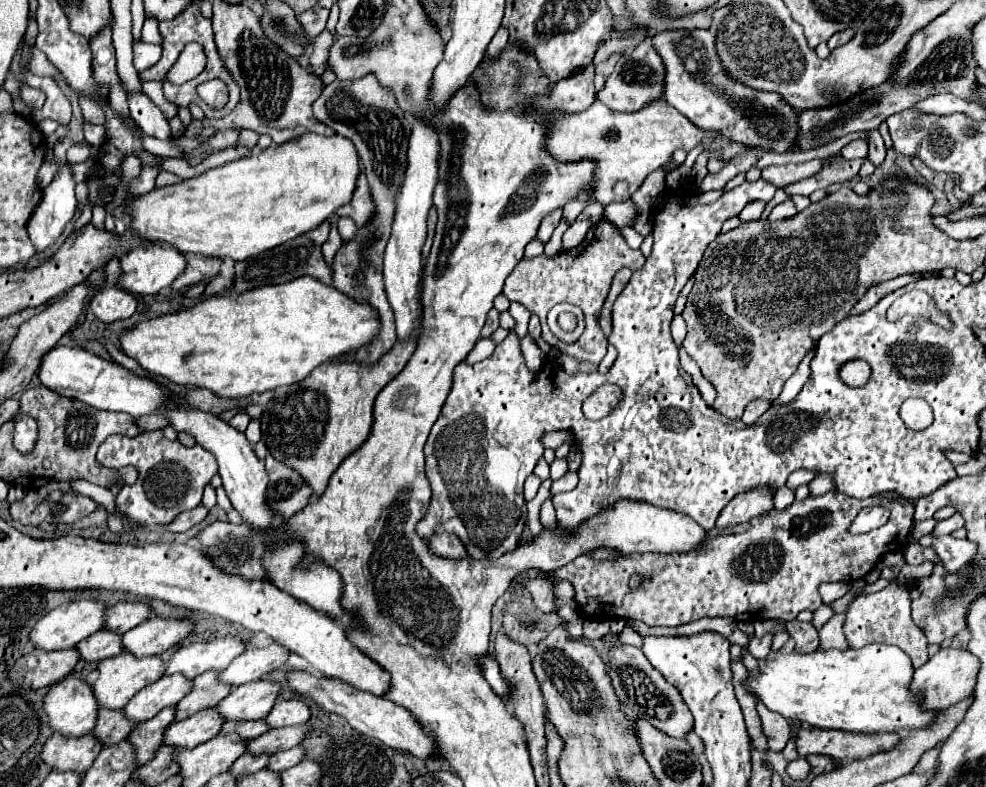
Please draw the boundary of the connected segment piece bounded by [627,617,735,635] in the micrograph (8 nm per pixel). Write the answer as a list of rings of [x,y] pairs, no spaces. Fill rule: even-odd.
[[[715,617],[715,619],[699,619],[695,623],[677,627],[677,629],[667,629],[667,627],[647,627],[639,621],[627,621],[629,625],[633,625],[641,635],[695,635],[695,633],[703,633],[703,631],[713,631],[713,633],[721,633],[721,635],[729,635],[735,627],[733,619],[727,617]]]

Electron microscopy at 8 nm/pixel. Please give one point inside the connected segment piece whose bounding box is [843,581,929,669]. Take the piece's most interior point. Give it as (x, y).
(884, 617)

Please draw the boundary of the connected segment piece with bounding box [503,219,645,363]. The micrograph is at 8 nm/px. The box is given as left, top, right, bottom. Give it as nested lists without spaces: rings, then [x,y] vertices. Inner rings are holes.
[[[603,219],[597,225],[593,225],[587,233],[589,243],[585,243],[585,247],[577,247],[571,251],[561,251],[553,257],[549,255],[537,255],[537,257],[523,257],[517,267],[511,271],[511,275],[505,281],[503,287],[503,295],[509,301],[519,301],[523,303],[529,311],[537,313],[541,317],[541,329],[543,329],[543,339],[559,349],[561,353],[567,353],[575,359],[583,359],[583,361],[591,361],[591,363],[599,363],[605,353],[607,353],[607,337],[603,335],[601,327],[599,327],[599,313],[601,307],[605,303],[605,297],[611,289],[611,281],[615,277],[615,273],[623,267],[637,267],[641,269],[645,259],[641,255],[641,251],[633,251],[629,249],[629,245],[623,239],[623,233],[619,227],[615,227],[611,221]],[[569,301],[575,303],[583,313],[585,313],[585,331],[583,335],[575,341],[575,343],[563,343],[559,341],[547,327],[547,311],[561,303]]]

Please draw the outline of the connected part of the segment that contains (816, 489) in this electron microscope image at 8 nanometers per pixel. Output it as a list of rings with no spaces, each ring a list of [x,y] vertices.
[[[823,473],[823,475],[819,475],[819,477],[817,477],[809,487],[811,487],[811,495],[823,495],[823,493],[835,489],[835,483],[833,483],[831,475]]]

